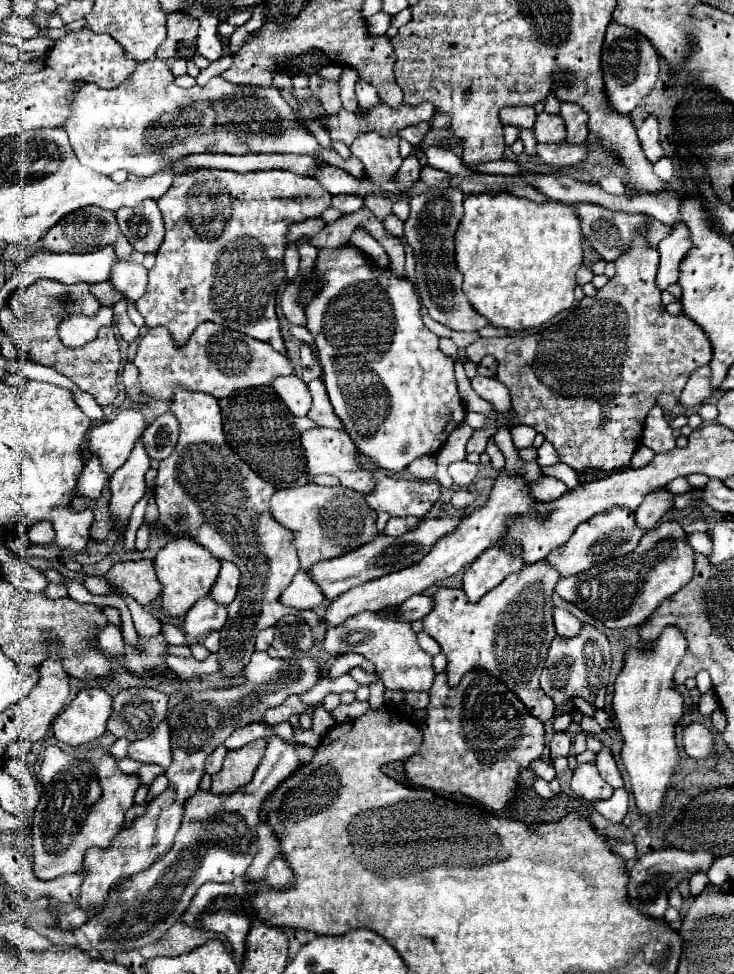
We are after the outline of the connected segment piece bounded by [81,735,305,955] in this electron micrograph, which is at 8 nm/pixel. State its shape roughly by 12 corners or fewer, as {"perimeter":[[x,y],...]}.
{"perimeter":[[271,735],[249,785],[197,789],[169,853],[81,925],[103,955],[153,943],[257,853],[259,807],[299,767]]}

